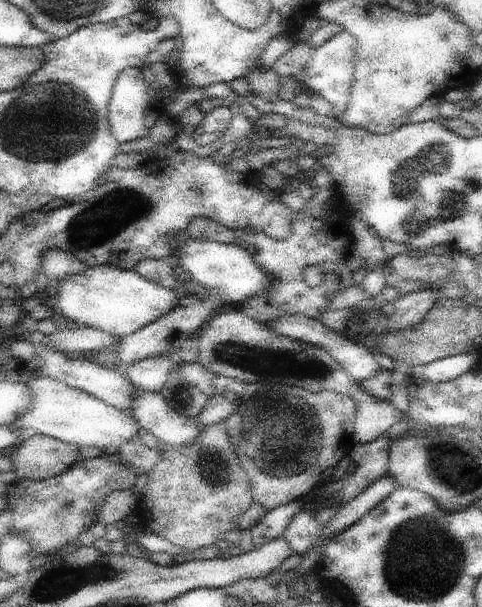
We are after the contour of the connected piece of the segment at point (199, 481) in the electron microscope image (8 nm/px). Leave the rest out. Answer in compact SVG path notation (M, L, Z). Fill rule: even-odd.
M226 420L203 427L191 444L167 447L162 452L161 460L150 468L150 479L141 495L143 512L149 514L149 518L145 518L147 526L156 535L178 546L180 551L193 553L225 540L225 534L238 528L241 516L254 502L248 476L228 435Z

